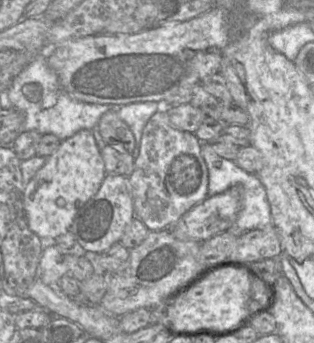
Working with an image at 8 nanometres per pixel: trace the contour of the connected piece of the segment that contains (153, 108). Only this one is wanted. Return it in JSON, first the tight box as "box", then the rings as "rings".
{"box":[117,101,159,159],"rings":[[[153,101],[125,104],[117,109],[118,116],[128,125],[134,135],[135,147],[131,153],[134,159],[140,153],[140,143],[144,127],[157,111],[159,111],[159,104]]]}

